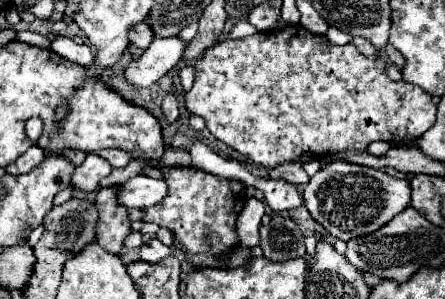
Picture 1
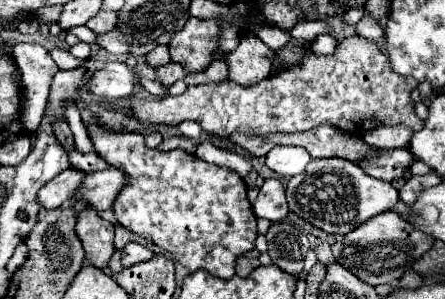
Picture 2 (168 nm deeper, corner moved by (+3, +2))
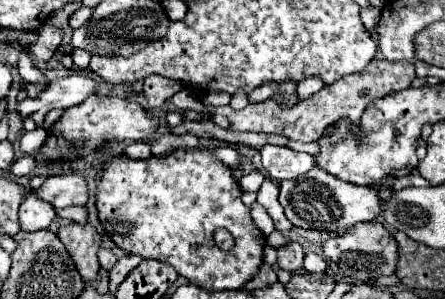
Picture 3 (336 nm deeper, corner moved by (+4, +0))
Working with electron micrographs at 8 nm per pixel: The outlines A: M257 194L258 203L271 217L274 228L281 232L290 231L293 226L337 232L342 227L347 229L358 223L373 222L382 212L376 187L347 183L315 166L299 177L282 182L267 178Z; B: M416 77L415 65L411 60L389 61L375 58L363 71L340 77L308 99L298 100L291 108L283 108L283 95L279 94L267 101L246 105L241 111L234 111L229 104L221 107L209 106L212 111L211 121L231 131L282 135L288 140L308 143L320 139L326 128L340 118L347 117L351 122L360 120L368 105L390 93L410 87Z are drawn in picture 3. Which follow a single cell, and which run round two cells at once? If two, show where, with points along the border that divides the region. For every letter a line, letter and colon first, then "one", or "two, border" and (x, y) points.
A: two, border (279, 182), (278, 200), (285, 216), (293, 225)
B: one

